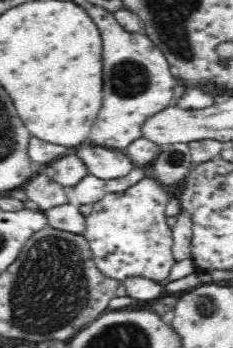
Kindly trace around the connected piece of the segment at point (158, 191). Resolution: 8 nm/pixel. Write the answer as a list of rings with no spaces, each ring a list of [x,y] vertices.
[[[147,175],[135,184],[125,188],[123,192],[108,192],[92,204],[92,212],[85,216],[85,229],[82,233],[88,240],[93,260],[103,276],[113,280],[123,281],[131,276],[148,278],[160,284],[167,281],[169,272],[176,260],[173,258],[172,228],[165,221],[165,206],[170,200],[165,186],[157,182],[155,178]]]

